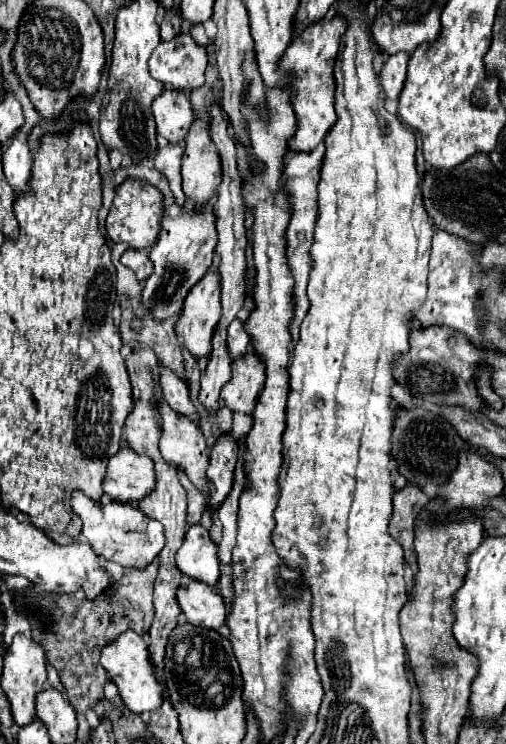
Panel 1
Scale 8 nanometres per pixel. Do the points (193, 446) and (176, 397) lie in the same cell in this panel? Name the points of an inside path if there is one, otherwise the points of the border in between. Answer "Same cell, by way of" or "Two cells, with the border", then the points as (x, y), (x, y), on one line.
Two cells, with the border (162, 398), (166, 400), (166, 402), (174, 410), (176, 410), (176, 412), (185, 414), (188, 418), (190, 418), (191, 421), (197, 423)

